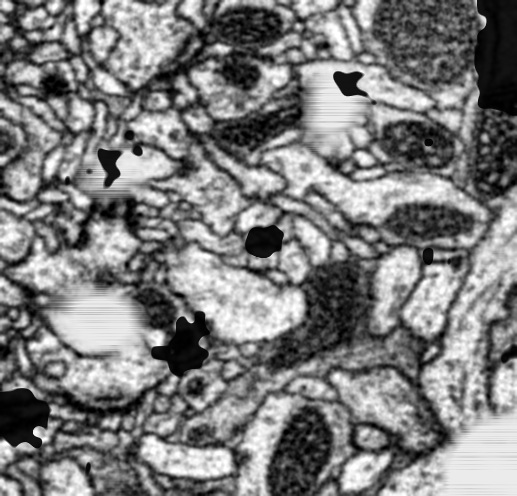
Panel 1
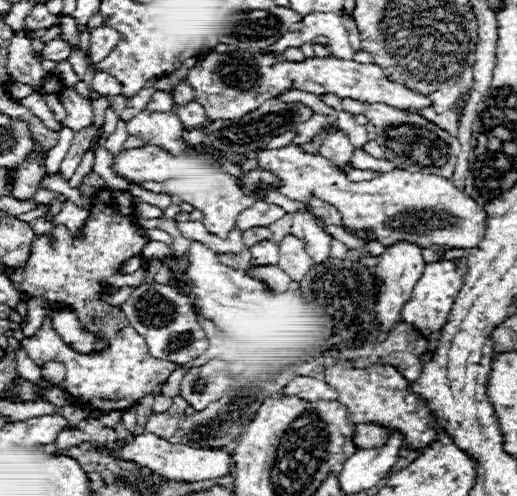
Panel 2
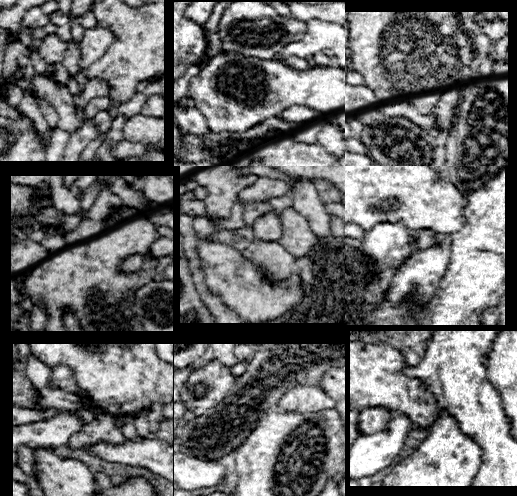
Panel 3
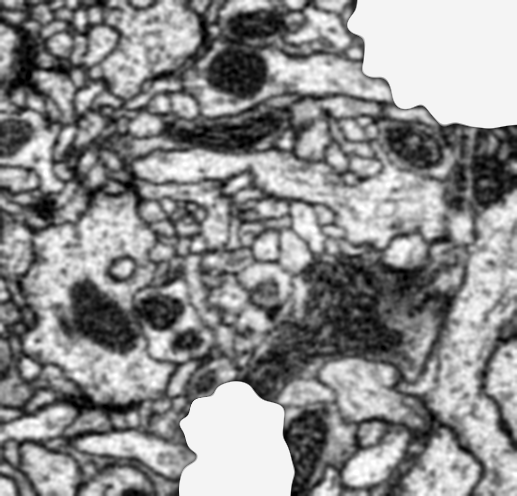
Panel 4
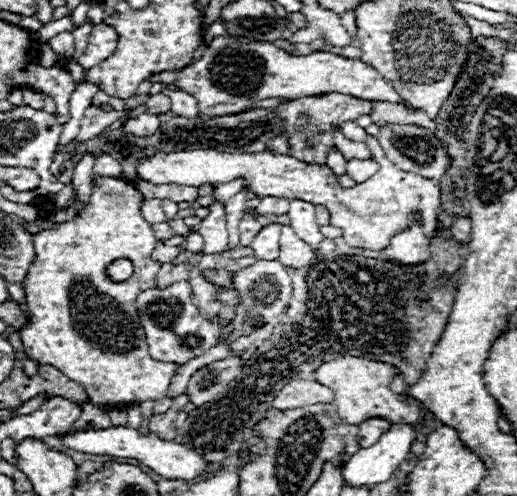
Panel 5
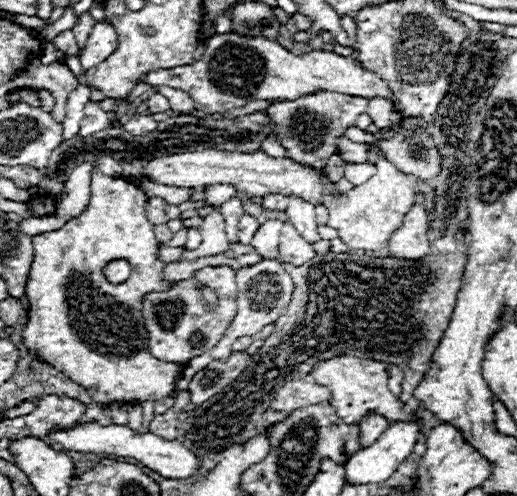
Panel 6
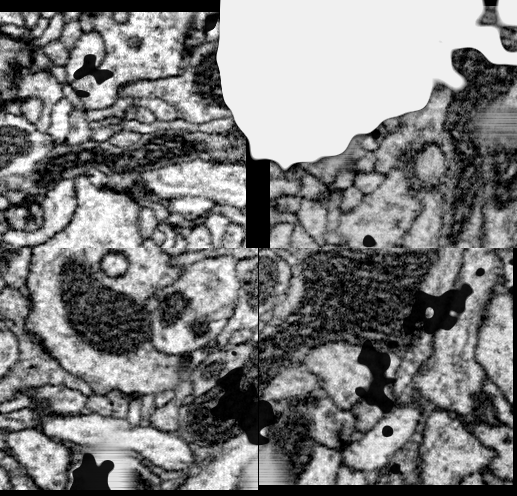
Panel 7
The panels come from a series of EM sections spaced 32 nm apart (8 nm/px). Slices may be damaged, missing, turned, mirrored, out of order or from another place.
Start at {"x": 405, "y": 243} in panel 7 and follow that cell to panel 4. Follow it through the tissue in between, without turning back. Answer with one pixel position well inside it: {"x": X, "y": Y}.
{"x": 408, "y": 253}

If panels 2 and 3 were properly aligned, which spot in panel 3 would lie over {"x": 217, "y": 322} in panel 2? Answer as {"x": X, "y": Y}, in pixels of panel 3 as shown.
{"x": 220, "y": 302}

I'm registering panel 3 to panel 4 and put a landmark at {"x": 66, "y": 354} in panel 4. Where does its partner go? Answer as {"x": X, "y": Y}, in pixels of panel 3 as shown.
{"x": 75, "y": 357}

